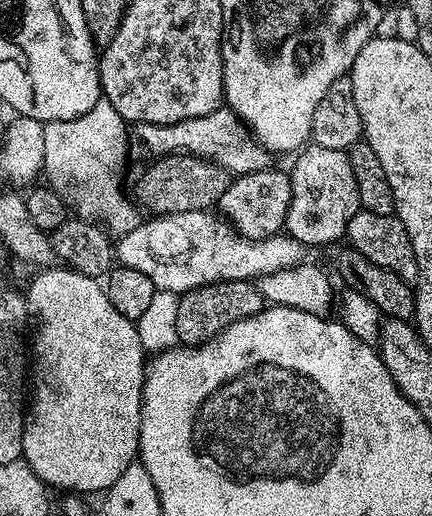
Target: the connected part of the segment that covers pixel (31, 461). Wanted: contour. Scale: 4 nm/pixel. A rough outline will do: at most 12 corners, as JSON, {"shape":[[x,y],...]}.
{"shape":[[99,280],[25,288],[22,459],[106,492],[135,462],[147,352]]}

